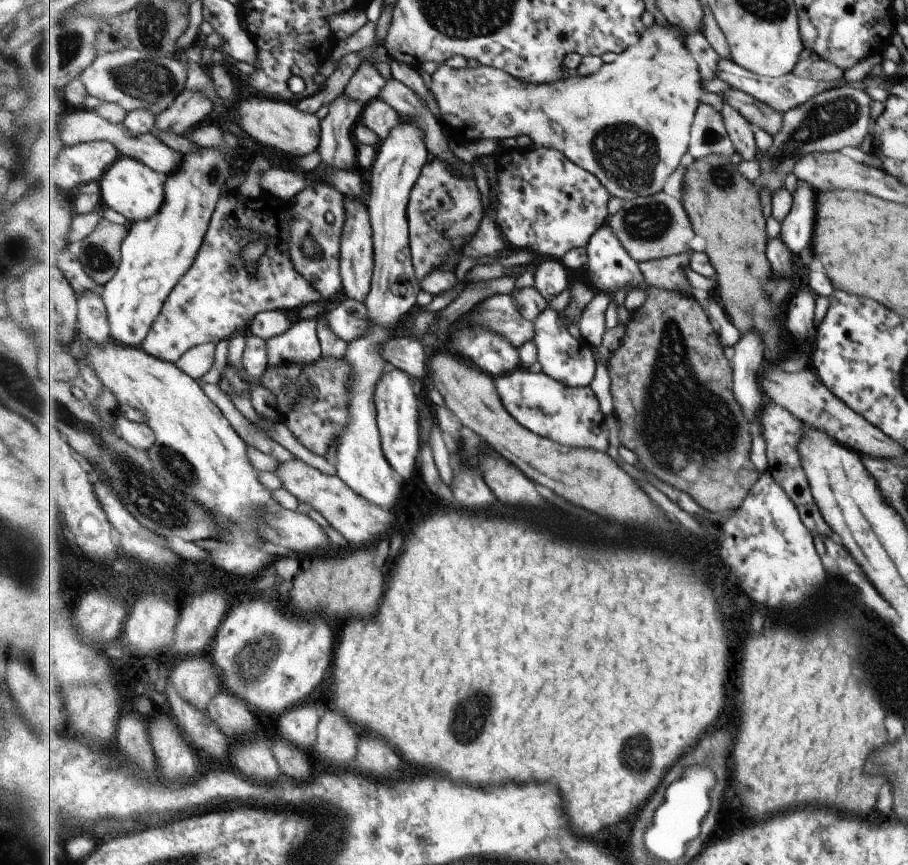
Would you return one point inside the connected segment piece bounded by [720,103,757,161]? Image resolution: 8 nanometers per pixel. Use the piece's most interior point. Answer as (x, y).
(742, 132)

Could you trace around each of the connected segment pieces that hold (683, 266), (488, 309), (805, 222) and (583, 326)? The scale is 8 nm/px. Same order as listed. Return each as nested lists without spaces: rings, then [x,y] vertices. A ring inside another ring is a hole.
[[[683,252],[681,256],[639,262],[639,268],[641,268],[647,284],[659,286],[659,288],[669,288],[669,290],[675,290],[675,292],[685,292],[691,298],[697,297],[701,302],[704,302],[703,299],[706,295],[717,299],[715,293],[702,293],[691,286],[685,270],[691,267],[690,257],[692,253]]]
[[[496,294],[475,305],[471,310],[447,326],[447,340],[452,341],[459,328],[467,326],[469,330],[469,326],[475,324],[481,324],[501,334],[503,338],[514,344],[515,348],[523,346],[525,342],[532,342],[535,338],[535,322],[523,318],[515,295]]]
[[[798,180],[794,192],[794,203],[791,214],[782,222],[783,242],[795,256],[807,250],[813,226],[813,190],[807,182]]]
[[[597,292],[591,304],[585,308],[581,316],[581,324],[578,326],[582,340],[592,346],[593,349],[603,344],[605,336],[605,312],[612,301],[612,295],[607,292]]]

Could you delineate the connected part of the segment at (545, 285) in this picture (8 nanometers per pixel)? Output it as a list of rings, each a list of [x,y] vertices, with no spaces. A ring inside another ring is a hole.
[[[549,259],[537,266],[533,286],[537,287],[537,290],[551,302],[561,292],[570,289],[571,285],[567,276],[569,274],[563,262],[558,259]]]

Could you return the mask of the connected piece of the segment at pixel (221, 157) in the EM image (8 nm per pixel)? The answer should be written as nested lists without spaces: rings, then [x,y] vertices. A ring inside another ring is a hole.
[[[227,134],[227,142],[224,142],[226,150],[200,147],[195,154],[183,154],[185,164],[181,170],[165,176],[166,200],[163,208],[147,220],[128,224],[129,235],[122,244],[121,266],[101,291],[111,324],[111,335],[119,344],[142,346],[173,288],[191,270],[210,226],[211,216],[221,199],[221,186],[227,182],[231,168],[225,154],[229,152],[227,144],[235,148],[235,142],[237,138]]]

